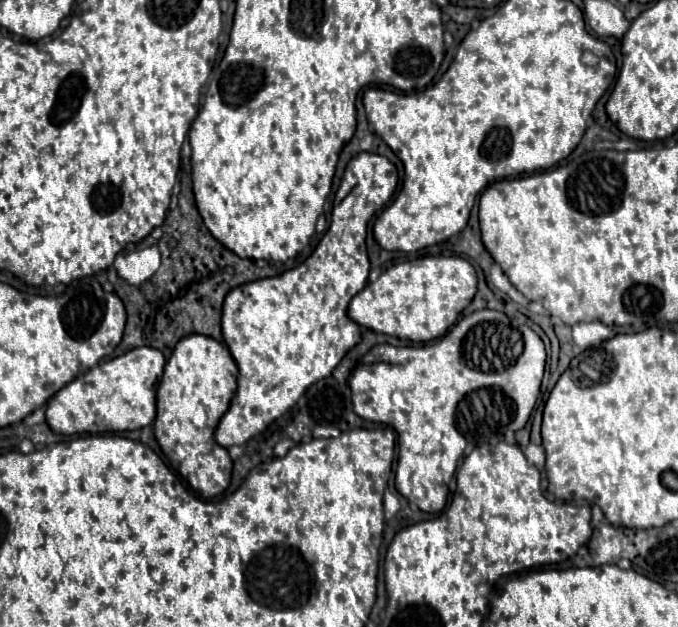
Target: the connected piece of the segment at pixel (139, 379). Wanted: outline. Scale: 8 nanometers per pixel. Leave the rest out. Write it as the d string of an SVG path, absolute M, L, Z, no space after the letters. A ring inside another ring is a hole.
M137 347L121 357L101 361L59 389L45 405L45 421L53 433L117 433L147 427L155 419L155 391L165 357L153 347Z

